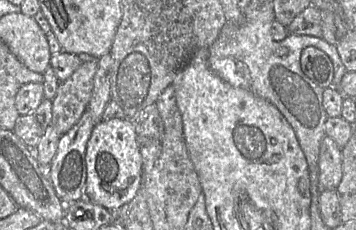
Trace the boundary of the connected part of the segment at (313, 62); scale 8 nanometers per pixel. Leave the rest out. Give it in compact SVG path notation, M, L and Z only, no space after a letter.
M309 46L302 50L300 57L302 72L322 88L332 85L334 68L330 58L318 48Z

